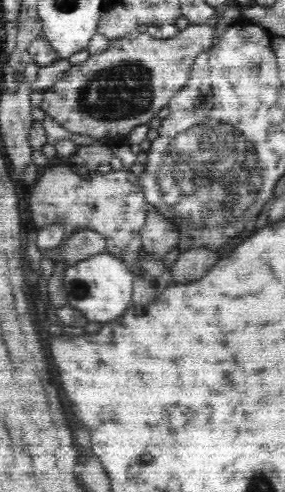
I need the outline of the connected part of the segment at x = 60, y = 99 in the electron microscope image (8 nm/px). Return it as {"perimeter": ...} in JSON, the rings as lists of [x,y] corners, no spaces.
{"perimeter":[[[214,22],[188,25],[175,36],[164,39],[153,38],[147,32],[129,32],[117,40],[112,40],[109,47],[100,54],[93,54],[80,65],[71,66],[63,73],[61,80],[42,91],[44,97],[40,108],[73,134],[87,134],[97,142],[108,140],[113,143],[118,138],[127,136],[135,126],[148,125],[163,108],[168,107],[173,96],[189,81],[190,68],[196,56],[213,46],[213,38]]]}

